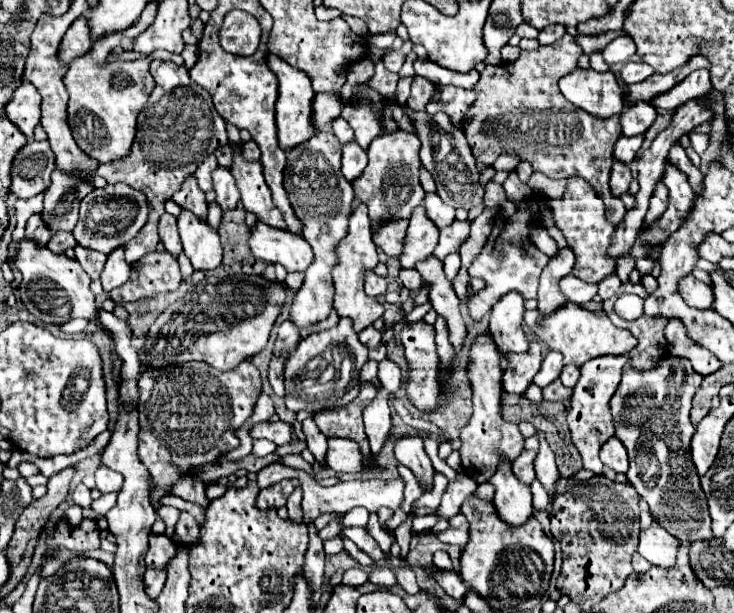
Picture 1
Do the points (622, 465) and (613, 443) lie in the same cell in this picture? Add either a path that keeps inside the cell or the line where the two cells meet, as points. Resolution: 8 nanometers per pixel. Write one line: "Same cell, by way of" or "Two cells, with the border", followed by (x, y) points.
Same cell, by way of (618, 466)

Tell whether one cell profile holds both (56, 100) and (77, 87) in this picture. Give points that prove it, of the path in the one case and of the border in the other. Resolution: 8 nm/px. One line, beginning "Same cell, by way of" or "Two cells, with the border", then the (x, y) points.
Two cells, with the border (68, 65), (67, 73), (63, 76), (63, 84), (69, 95), (67, 108), (68, 125), (77, 146), (99, 163)

